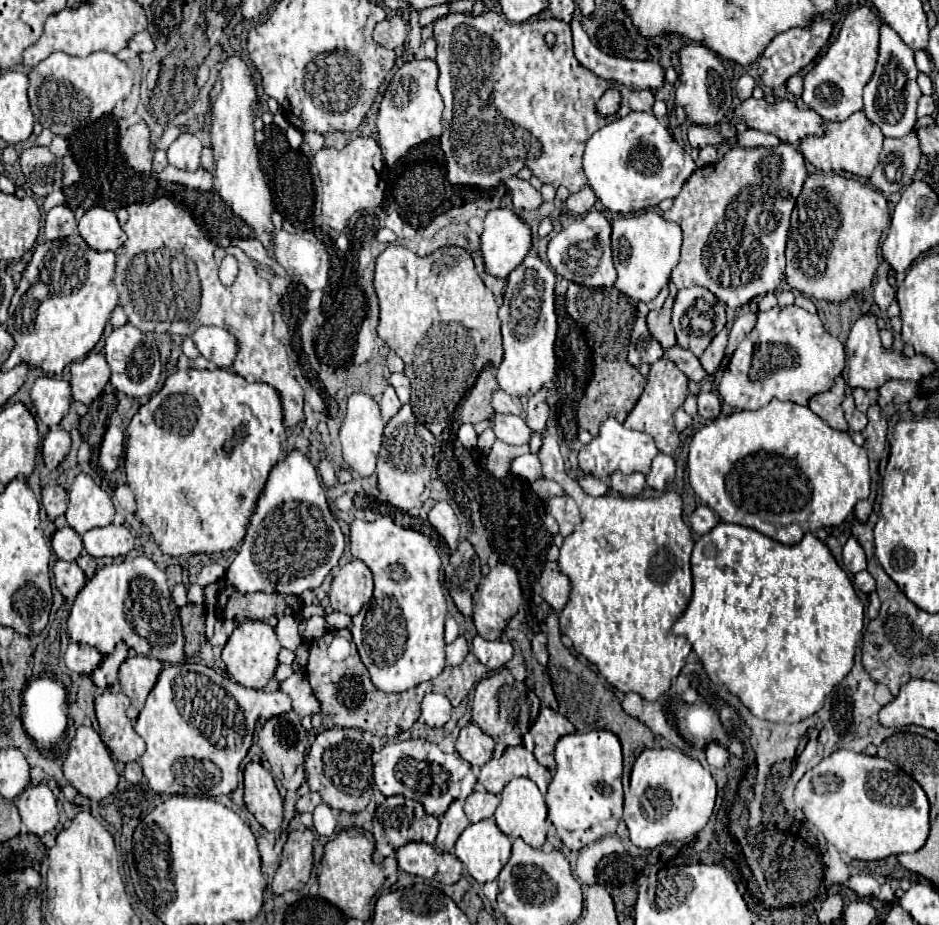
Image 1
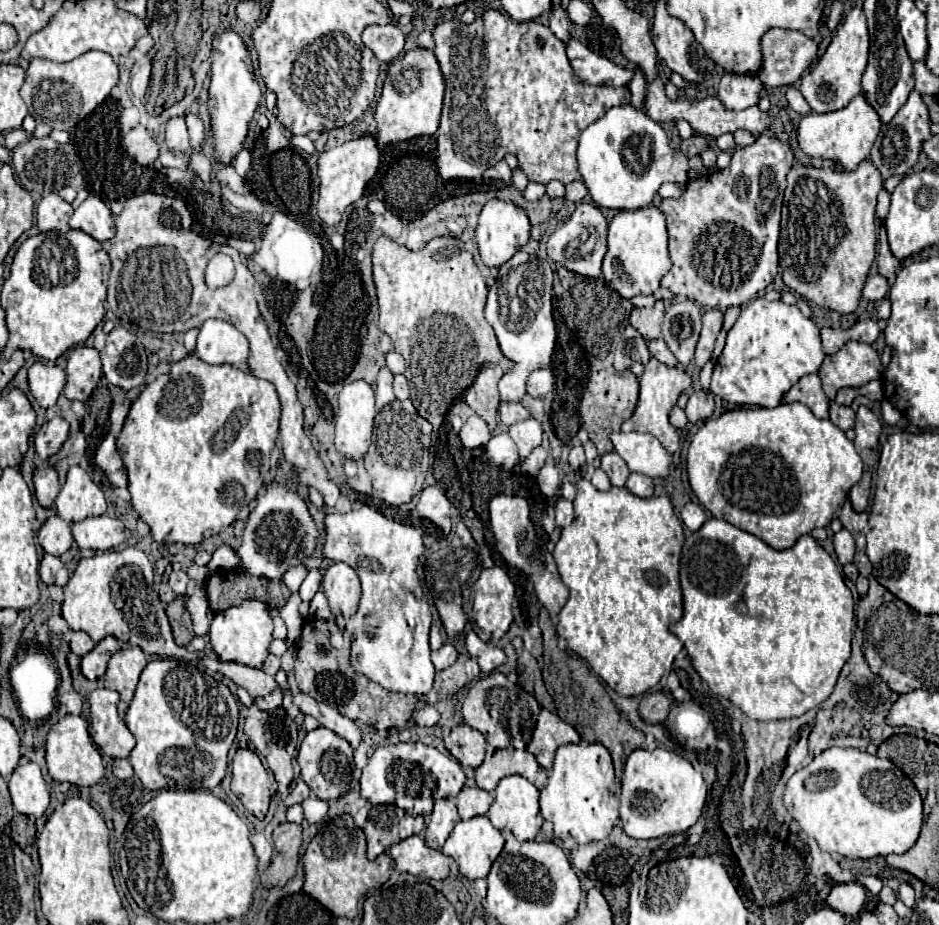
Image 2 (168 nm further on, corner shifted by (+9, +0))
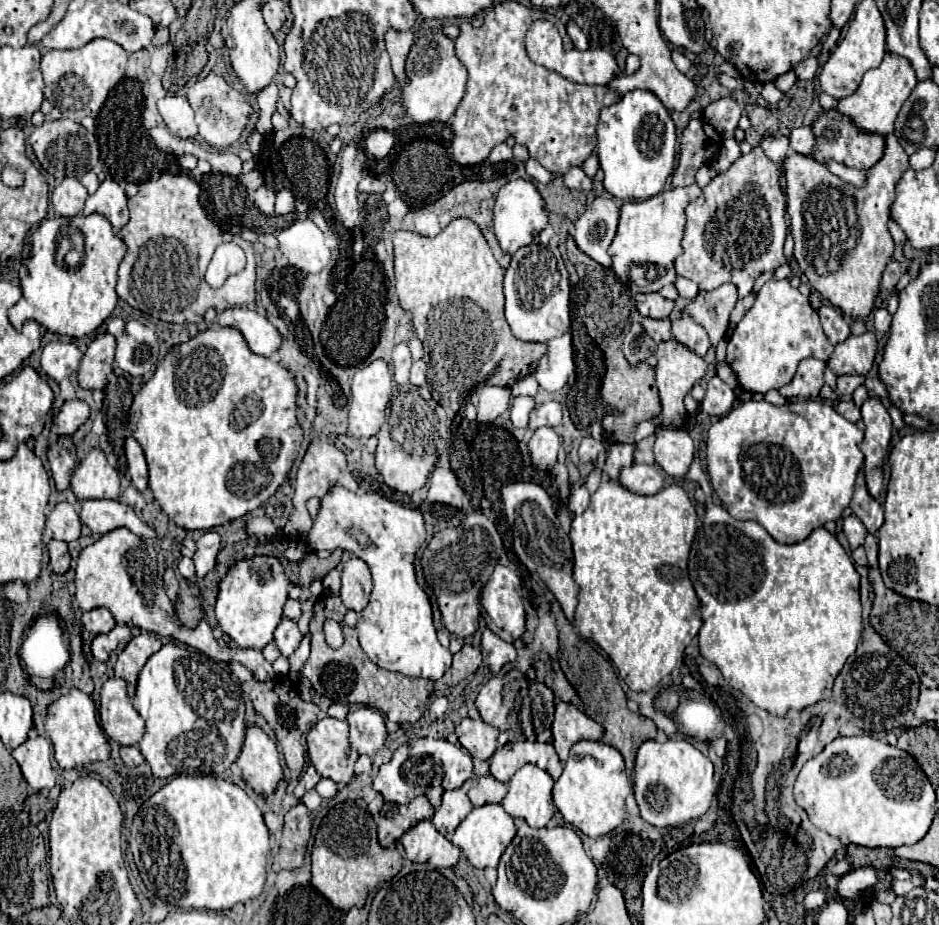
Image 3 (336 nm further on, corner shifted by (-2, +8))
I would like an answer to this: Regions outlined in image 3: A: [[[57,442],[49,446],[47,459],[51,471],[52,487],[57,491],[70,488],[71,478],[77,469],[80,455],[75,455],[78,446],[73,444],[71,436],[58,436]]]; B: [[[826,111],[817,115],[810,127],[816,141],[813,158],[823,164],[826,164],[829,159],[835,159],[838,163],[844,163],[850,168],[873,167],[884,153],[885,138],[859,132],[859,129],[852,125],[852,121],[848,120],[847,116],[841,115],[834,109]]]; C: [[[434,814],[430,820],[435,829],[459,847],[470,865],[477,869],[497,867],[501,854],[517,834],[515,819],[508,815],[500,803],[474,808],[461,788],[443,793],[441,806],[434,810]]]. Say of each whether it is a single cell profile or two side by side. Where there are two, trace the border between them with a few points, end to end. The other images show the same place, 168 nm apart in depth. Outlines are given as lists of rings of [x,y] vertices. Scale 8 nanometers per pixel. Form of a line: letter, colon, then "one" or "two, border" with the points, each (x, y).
A: one
B: one
C: two, border (474, 808), (454, 829), (450, 840)

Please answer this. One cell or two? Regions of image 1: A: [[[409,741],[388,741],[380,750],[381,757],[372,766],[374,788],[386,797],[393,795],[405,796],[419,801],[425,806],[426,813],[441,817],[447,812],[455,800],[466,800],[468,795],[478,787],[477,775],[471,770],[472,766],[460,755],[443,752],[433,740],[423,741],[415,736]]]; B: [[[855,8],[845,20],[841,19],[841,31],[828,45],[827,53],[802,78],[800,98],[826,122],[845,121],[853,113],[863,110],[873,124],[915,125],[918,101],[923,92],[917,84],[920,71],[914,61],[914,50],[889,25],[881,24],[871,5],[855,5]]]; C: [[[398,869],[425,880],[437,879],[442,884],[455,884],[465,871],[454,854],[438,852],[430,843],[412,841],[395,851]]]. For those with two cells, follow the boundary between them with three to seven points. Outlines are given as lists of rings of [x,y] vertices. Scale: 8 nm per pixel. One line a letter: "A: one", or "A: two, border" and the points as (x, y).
A: one
B: two, border (881, 24), (879, 26), (877, 59), (872, 75), (861, 92), (863, 109)
C: one

